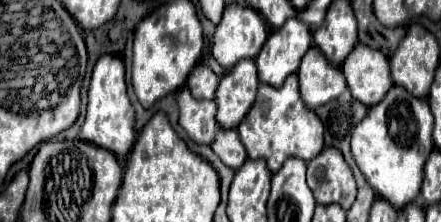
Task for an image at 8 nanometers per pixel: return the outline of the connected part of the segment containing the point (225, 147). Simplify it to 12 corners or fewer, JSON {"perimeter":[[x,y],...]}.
{"perimeter":[[219,127],[211,149],[231,169],[247,151],[237,129]]}

